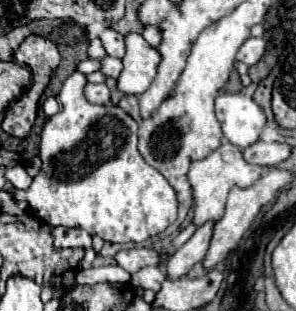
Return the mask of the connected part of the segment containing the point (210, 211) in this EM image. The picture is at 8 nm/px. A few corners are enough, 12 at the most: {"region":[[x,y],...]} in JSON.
{"region":[[224,142],[192,162],[194,224],[224,214],[230,188],[252,186],[264,174],[242,150]]}

